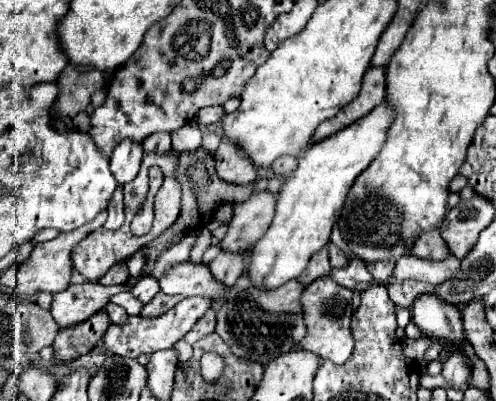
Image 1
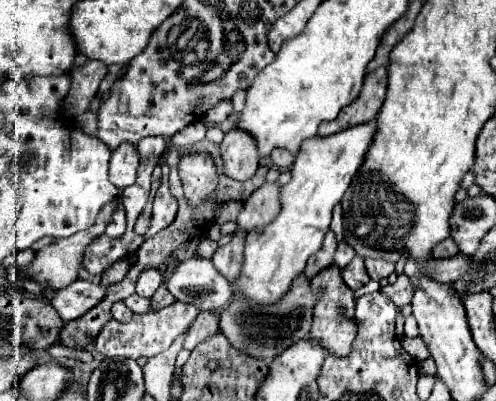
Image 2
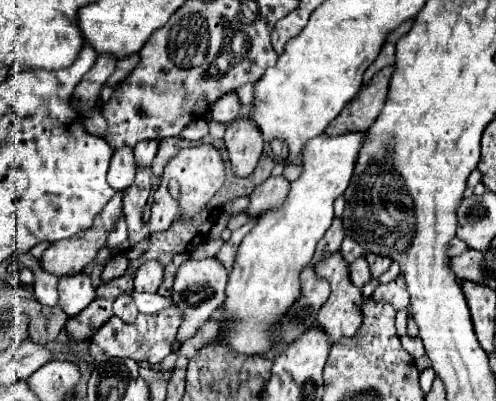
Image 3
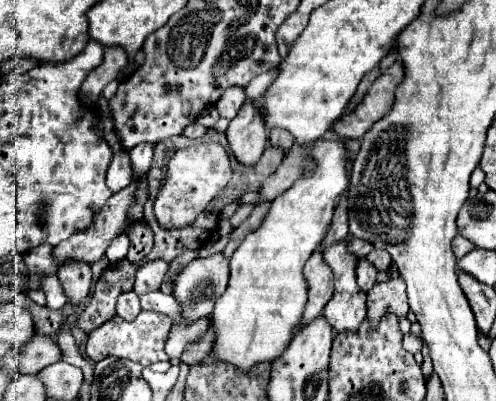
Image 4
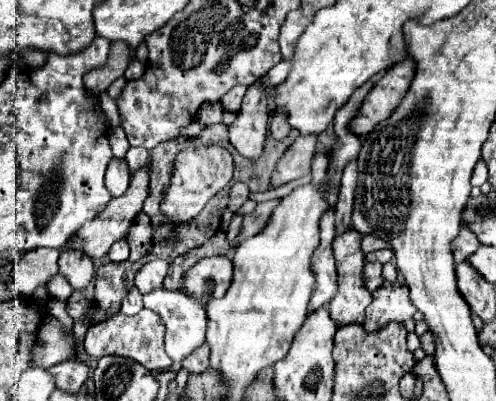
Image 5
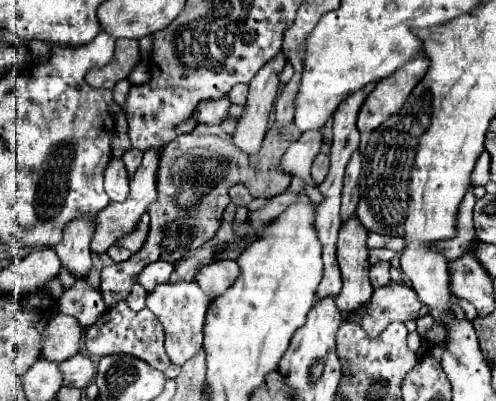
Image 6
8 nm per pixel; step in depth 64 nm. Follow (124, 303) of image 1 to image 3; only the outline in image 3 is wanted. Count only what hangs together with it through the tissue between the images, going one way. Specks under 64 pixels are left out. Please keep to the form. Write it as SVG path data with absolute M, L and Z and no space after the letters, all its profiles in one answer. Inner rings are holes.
M134 292L132 296L134 296L140 312L158 312L158 310L166 310L166 308L174 306L170 296L160 296L158 292L144 292L144 294Z

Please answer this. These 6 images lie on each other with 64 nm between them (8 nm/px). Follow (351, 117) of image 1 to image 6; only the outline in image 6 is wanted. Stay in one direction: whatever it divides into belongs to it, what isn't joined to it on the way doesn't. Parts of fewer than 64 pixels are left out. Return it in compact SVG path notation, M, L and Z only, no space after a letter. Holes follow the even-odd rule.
M424 52L404 68L404 72L396 72L396 76L388 76L388 80L380 80L376 88L364 100L358 114L358 130L370 132L382 126L392 114L396 114L422 76L428 72L428 58Z

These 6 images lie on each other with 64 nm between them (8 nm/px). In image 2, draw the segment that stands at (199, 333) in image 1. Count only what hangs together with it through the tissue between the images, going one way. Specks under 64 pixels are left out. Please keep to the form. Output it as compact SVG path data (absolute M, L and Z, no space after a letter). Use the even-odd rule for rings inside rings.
M208 314L208 316L196 316L196 320L192 322L190 326L190 332L186 336L186 342L184 342L184 350L192 352L196 348L196 344L204 342L206 338L214 336L220 332L220 326L218 326L218 316L216 314Z

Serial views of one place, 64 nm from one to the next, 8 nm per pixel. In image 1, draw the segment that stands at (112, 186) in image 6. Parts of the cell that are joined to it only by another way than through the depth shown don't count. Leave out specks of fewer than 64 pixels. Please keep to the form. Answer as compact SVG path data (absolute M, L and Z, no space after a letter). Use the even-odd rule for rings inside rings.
M122 140L114 148L114 152L110 156L110 170L120 186L124 186L136 178L140 160L142 160L142 146L136 144L134 140Z

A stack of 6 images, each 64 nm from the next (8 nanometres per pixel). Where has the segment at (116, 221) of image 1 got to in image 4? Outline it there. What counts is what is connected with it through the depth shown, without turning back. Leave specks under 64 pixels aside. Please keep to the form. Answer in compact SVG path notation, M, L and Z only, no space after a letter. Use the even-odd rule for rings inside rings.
M122 232L116 240L112 240L112 244L110 244L108 250L106 250L106 256L108 256L108 260L110 260L112 264L116 264L116 262L120 262L120 260L126 258L128 248L130 248L128 236L126 236L126 232Z

